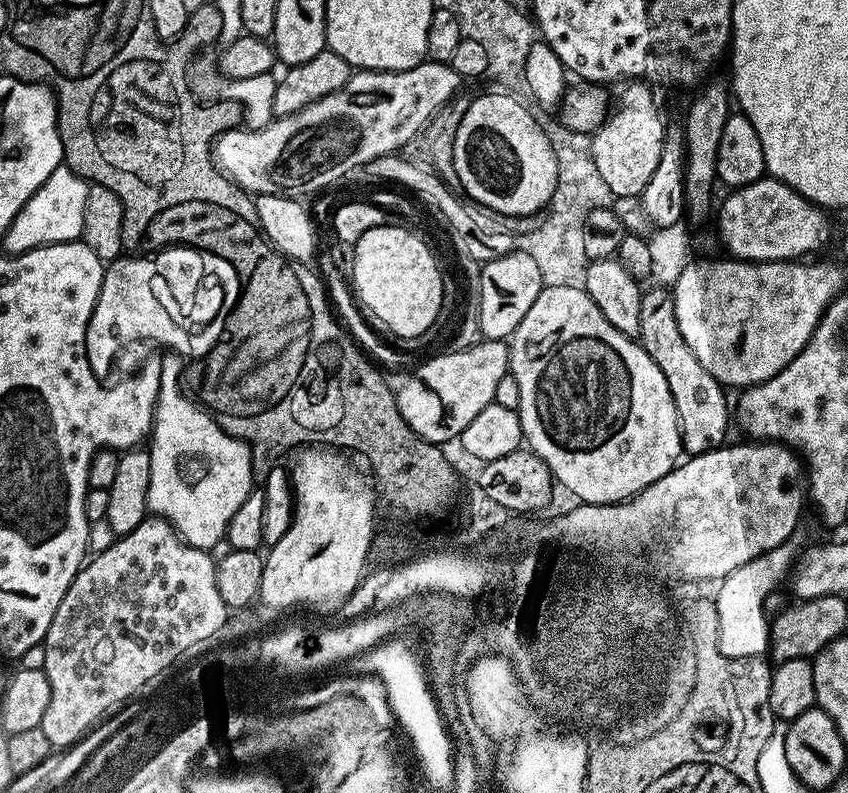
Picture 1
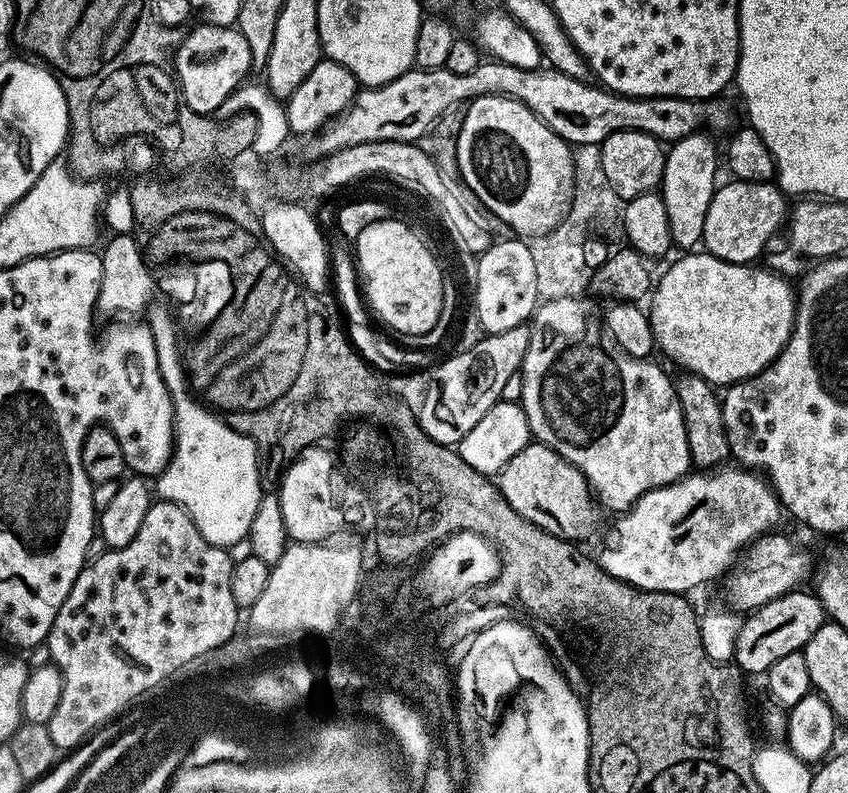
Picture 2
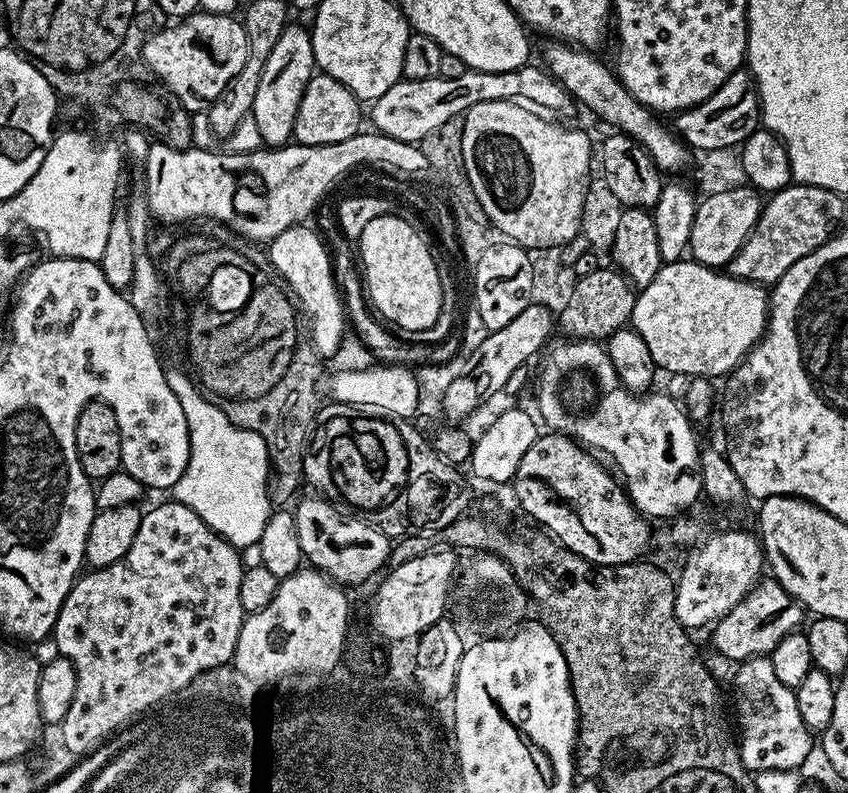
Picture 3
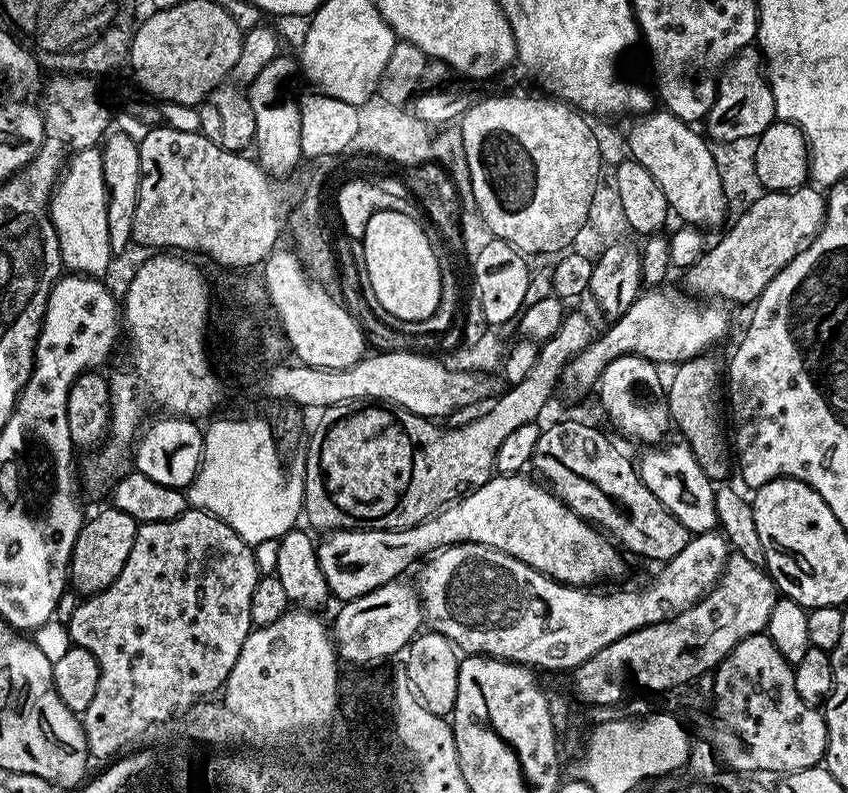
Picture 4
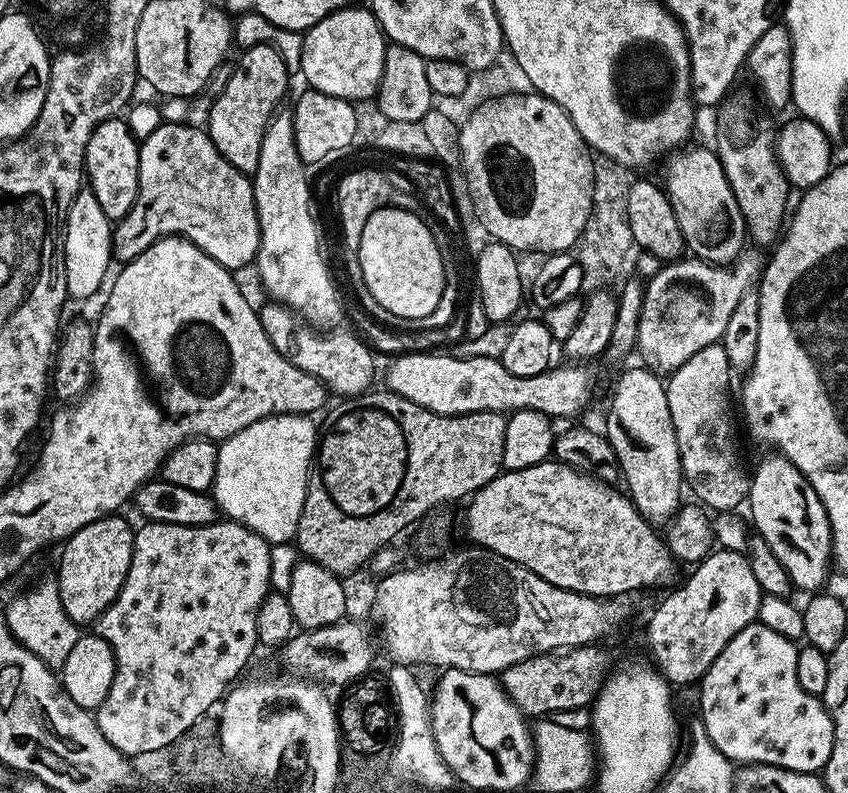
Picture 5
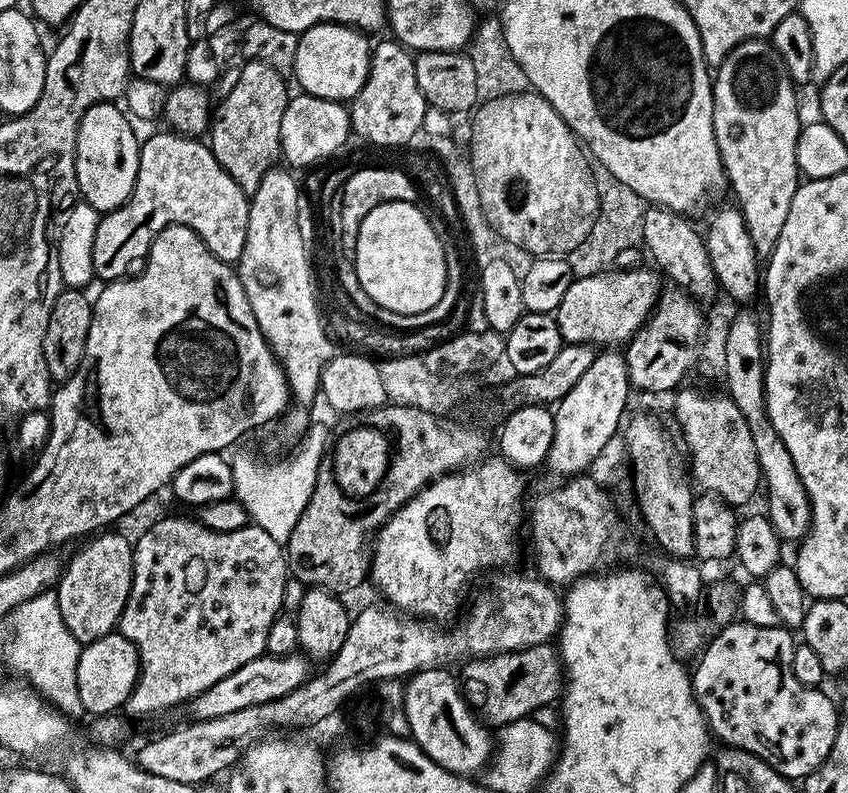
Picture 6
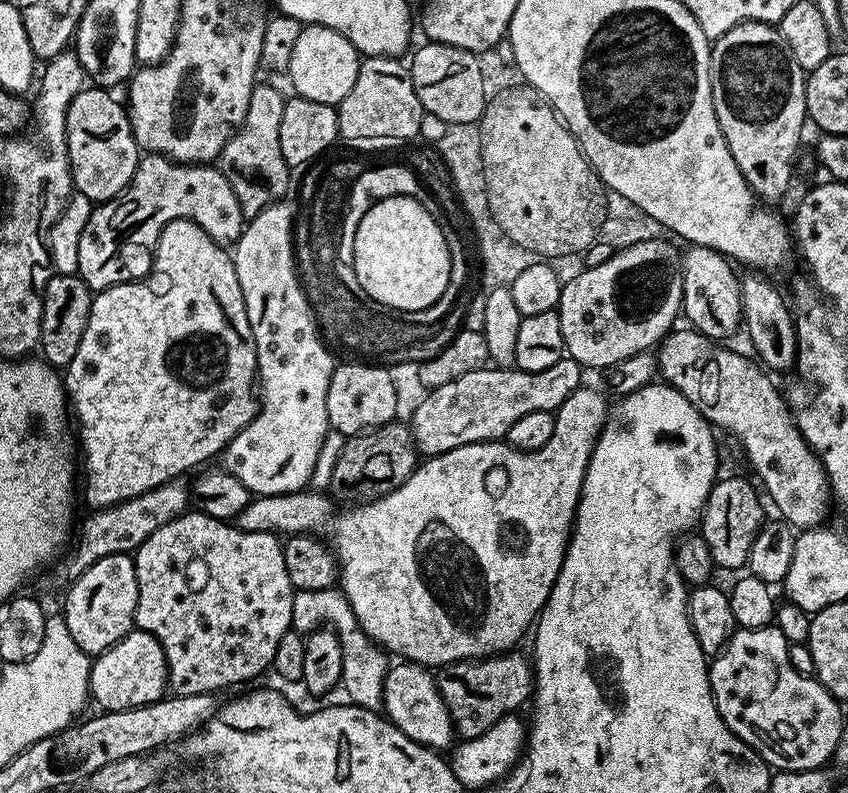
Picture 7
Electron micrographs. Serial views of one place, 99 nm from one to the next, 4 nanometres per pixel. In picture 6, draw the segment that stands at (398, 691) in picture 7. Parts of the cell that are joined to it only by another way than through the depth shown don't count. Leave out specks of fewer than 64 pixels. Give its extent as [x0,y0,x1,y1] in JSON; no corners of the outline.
[403,666,494,774]

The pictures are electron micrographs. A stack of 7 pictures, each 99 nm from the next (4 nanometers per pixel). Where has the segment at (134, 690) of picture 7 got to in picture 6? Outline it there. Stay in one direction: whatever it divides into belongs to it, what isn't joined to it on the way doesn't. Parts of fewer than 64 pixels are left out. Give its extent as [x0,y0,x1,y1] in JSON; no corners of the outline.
[78,630,140,717]

